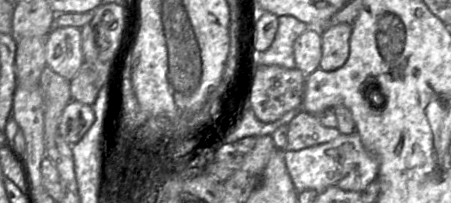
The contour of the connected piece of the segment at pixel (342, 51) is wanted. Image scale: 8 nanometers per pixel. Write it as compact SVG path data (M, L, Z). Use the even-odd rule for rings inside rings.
M340 23L328 27L322 33L322 58L324 71L335 71L345 65L350 53L350 38L353 24Z

